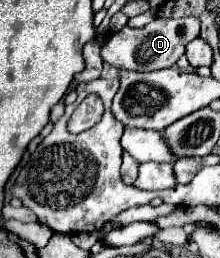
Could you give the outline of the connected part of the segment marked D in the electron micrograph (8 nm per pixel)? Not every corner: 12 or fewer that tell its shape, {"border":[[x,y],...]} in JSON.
{"border":[[200,20],[124,26],[102,48],[116,68],[170,68],[198,38]]}

